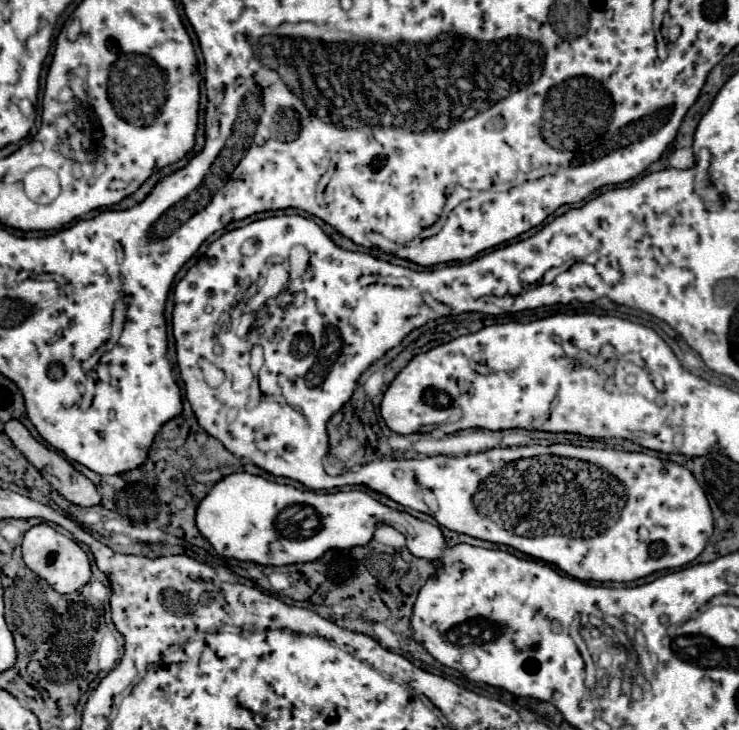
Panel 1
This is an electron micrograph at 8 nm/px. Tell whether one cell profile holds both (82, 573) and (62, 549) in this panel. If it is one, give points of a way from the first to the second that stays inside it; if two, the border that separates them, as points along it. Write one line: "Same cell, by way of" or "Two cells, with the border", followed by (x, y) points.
Same cell, by way of (76, 559)

